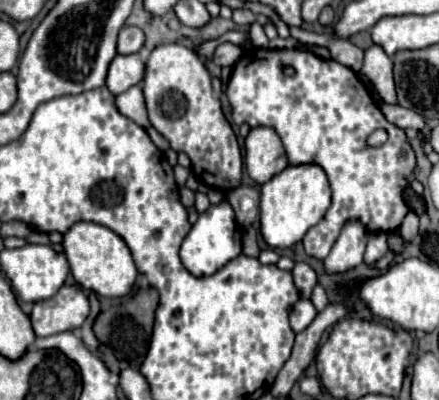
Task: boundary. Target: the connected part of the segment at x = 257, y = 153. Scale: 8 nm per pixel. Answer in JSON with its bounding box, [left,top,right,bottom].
[245,127,289,185]

